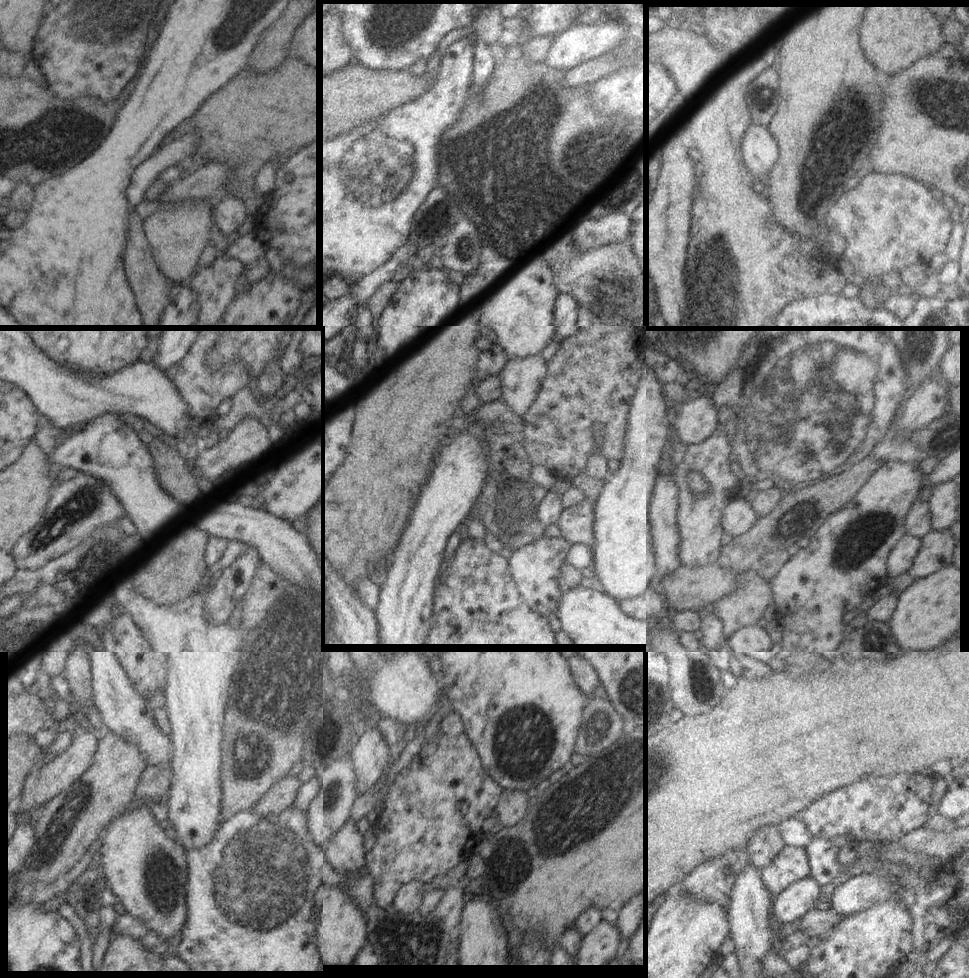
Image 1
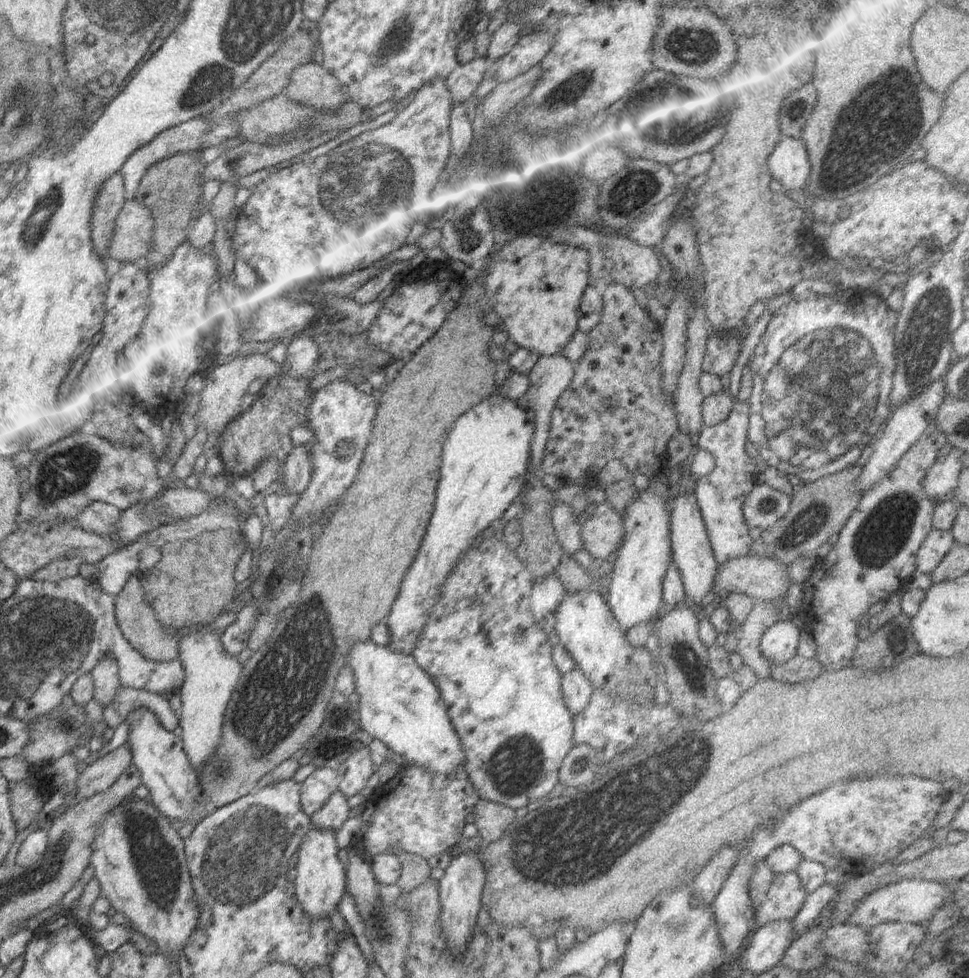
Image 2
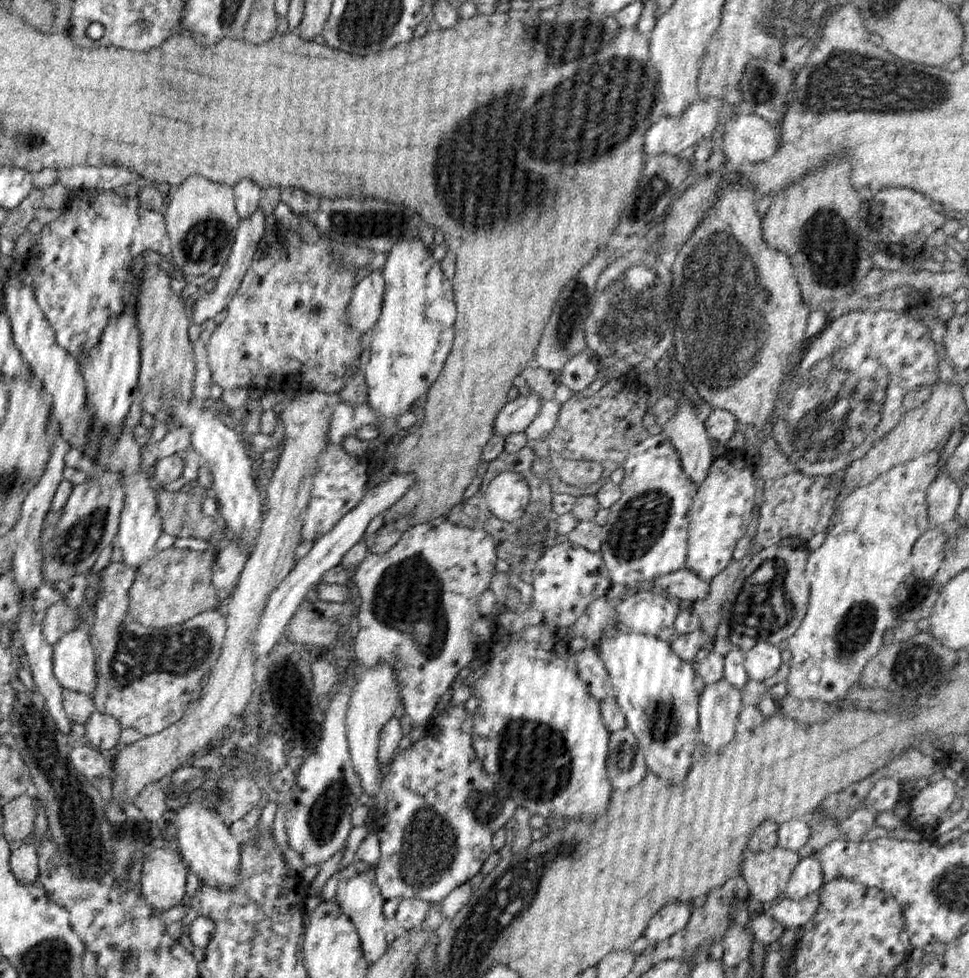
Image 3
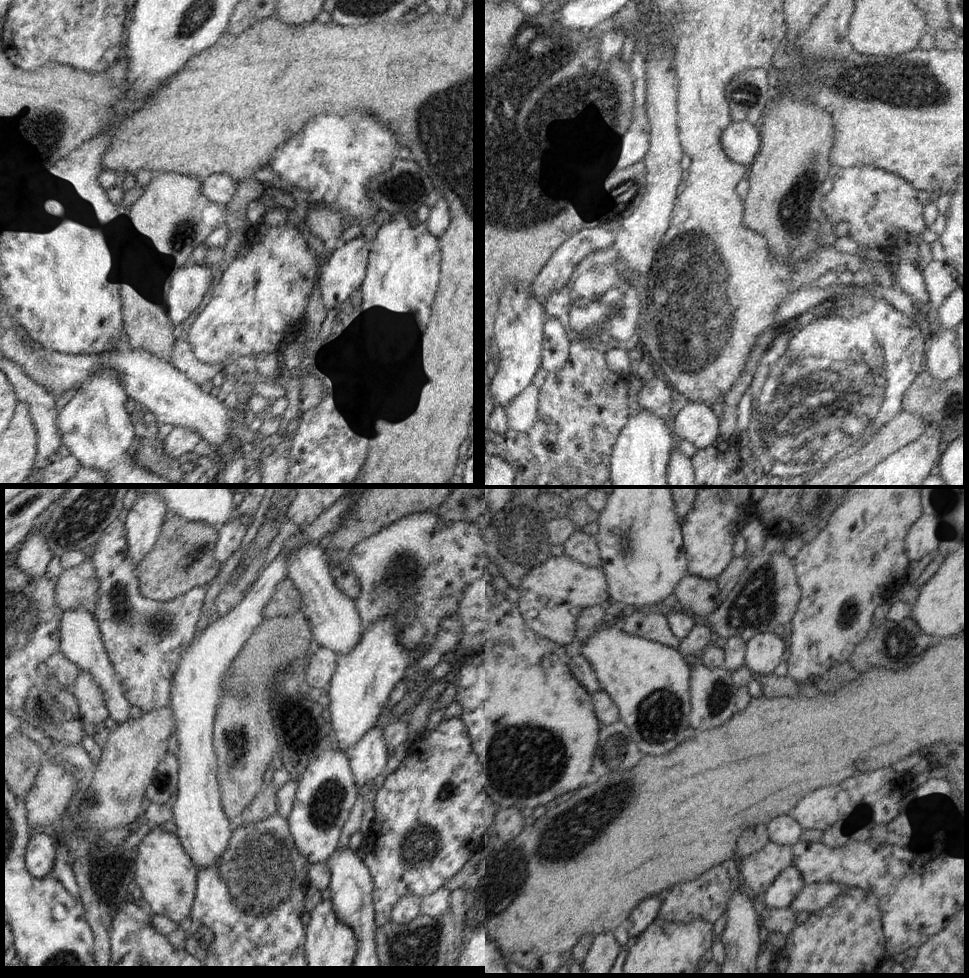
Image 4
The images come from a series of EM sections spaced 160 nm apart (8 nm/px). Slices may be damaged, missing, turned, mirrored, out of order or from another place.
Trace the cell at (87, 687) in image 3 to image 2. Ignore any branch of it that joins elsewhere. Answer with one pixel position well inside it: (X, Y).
(173, 788)

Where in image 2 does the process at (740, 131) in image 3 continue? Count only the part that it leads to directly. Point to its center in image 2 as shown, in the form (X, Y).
(789, 160)

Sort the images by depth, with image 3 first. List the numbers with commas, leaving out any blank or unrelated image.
3, 4, 1, 2

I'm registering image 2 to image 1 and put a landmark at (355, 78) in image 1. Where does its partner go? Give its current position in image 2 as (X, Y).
(346, 105)

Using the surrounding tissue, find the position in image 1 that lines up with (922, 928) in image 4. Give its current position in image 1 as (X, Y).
(951, 930)

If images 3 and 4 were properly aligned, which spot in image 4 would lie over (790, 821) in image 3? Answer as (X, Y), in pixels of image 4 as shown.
(780, 815)

